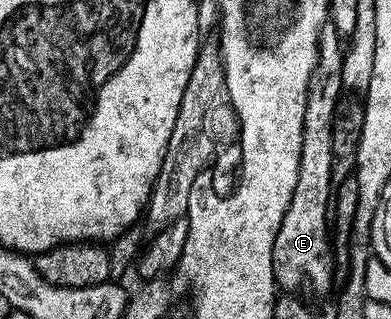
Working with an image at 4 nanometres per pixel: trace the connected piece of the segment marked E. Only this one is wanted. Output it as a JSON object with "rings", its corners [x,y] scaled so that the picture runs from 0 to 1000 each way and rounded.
{"rings":[[[839,69],[824,85],[813,122],[813,204],[803,210],[783,298],[767,545],[757,558],[757,596],[747,596],[747,633],[716,696],[716,721],[696,771],[696,846],[708,900],[721,909],[752,909],[780,865],[813,915],[839,912],[844,890],[857,887],[849,727],[841,712],[834,718],[834,661],[844,652],[849,599],[849,357],[880,288],[877,172],[877,129],[852,75]]]}

